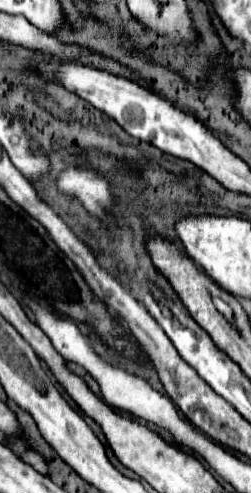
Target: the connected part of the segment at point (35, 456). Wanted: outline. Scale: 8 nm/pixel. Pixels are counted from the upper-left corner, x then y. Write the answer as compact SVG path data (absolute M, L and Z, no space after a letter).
M28 450L28 452L24 452L24 454L22 454L22 460L26 460L30 466L38 468L38 472L46 474L46 462L44 462L44 458L42 458L36 450Z

